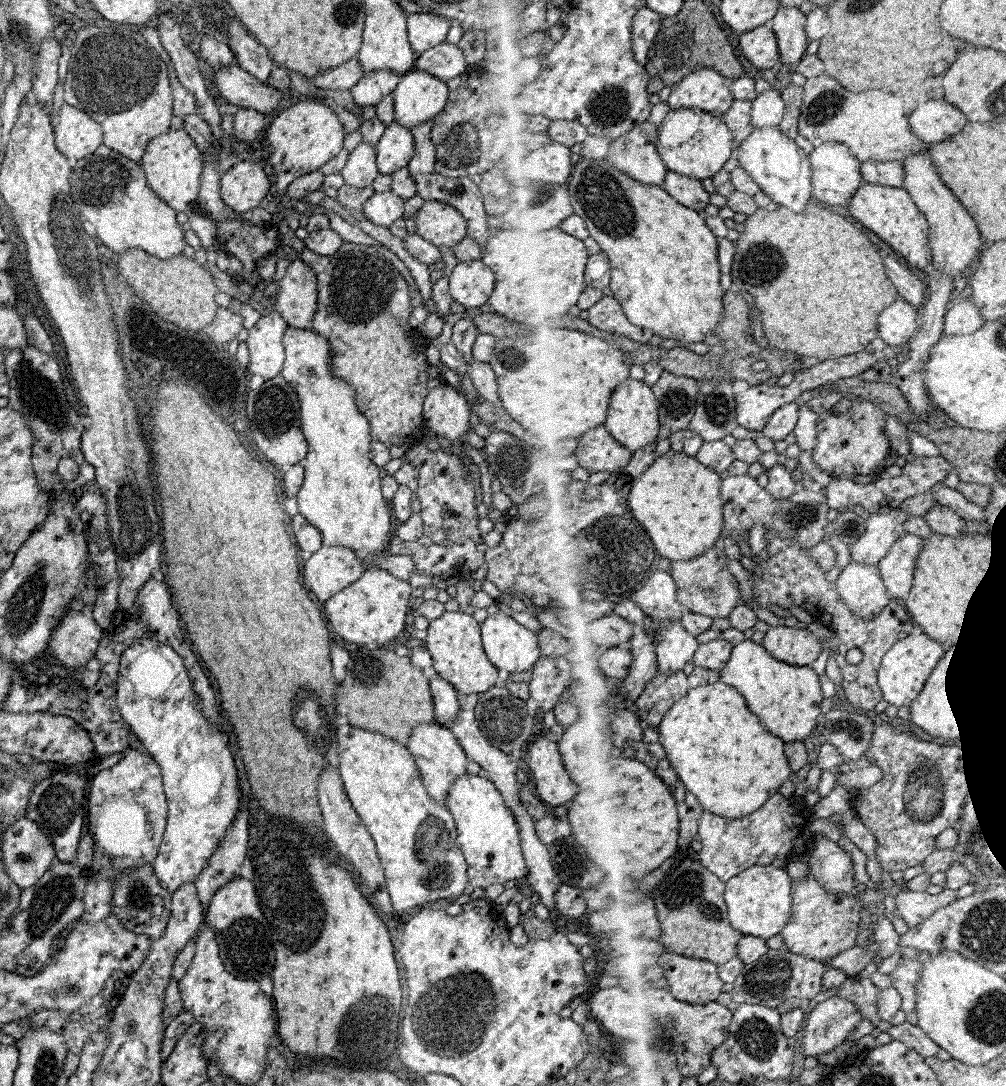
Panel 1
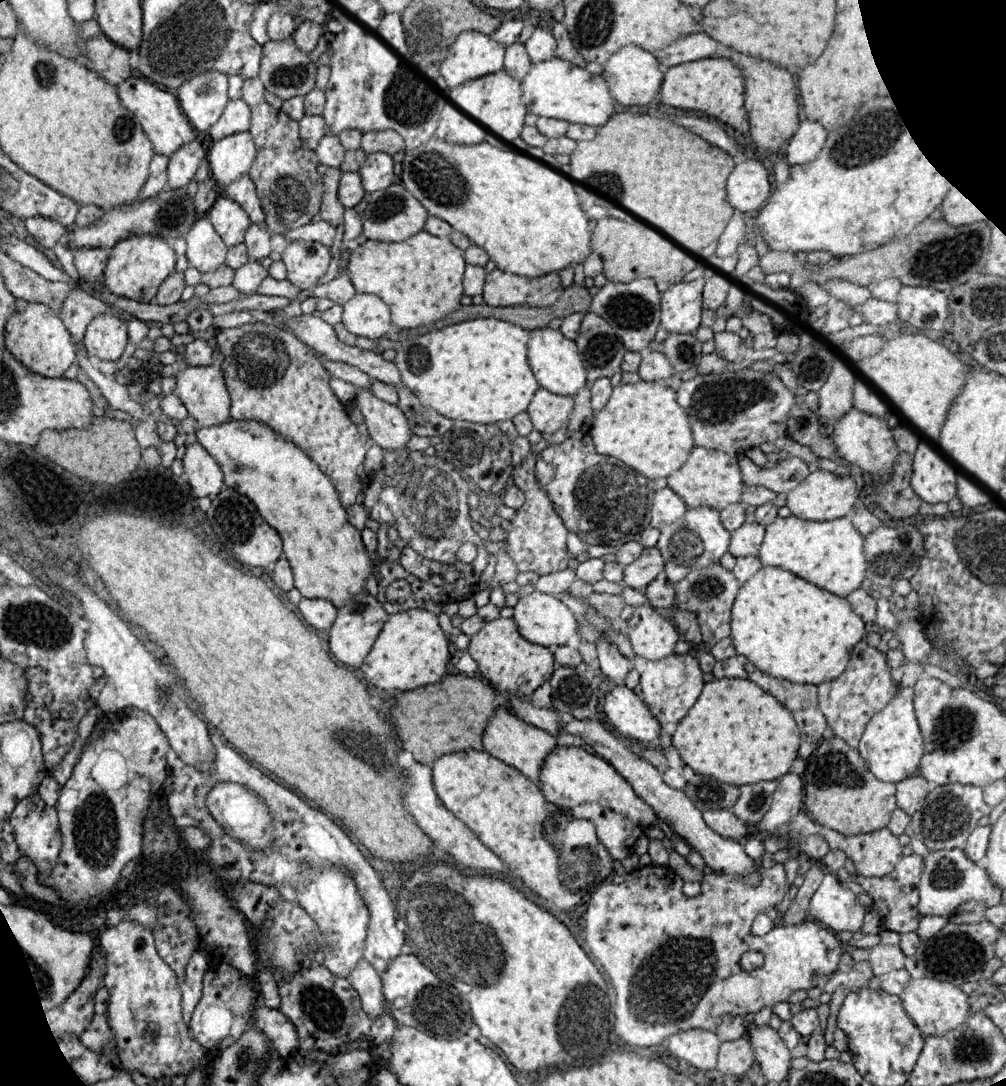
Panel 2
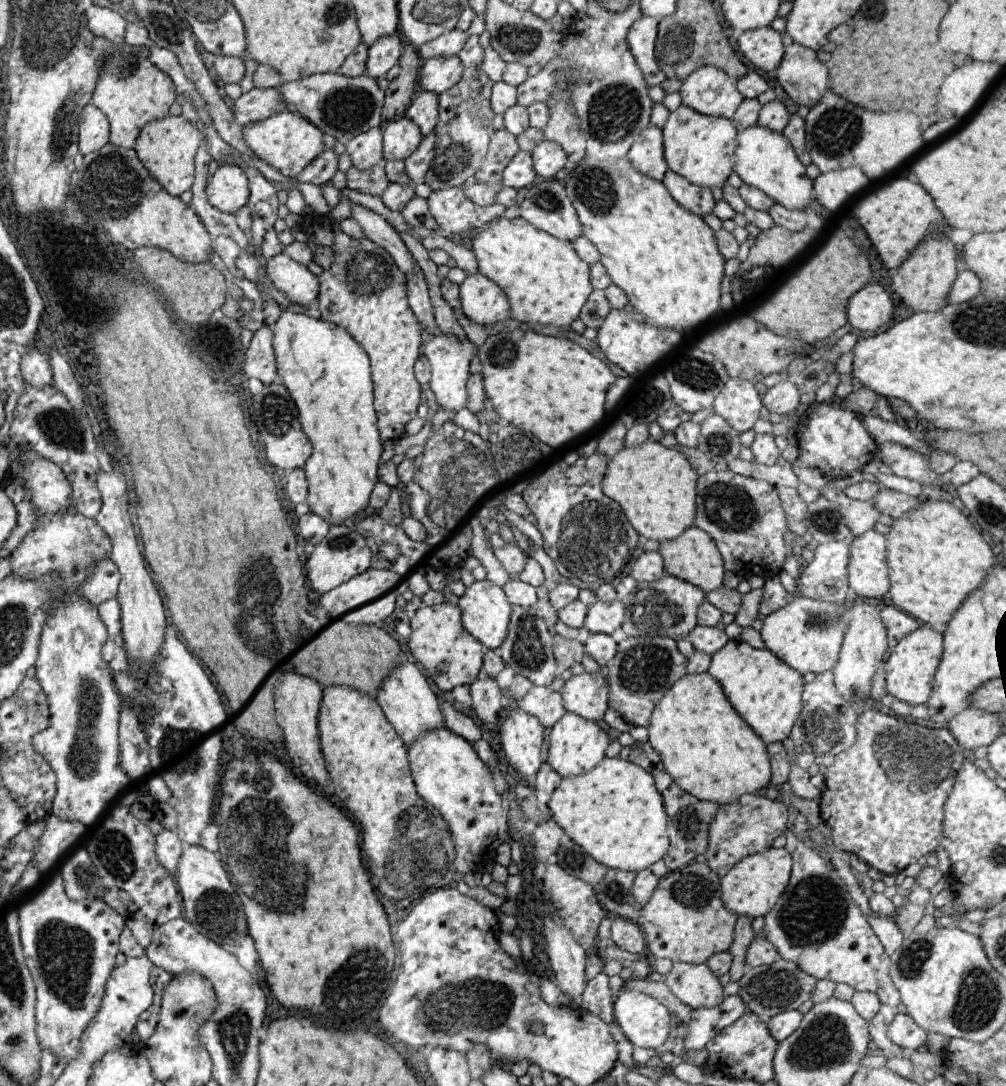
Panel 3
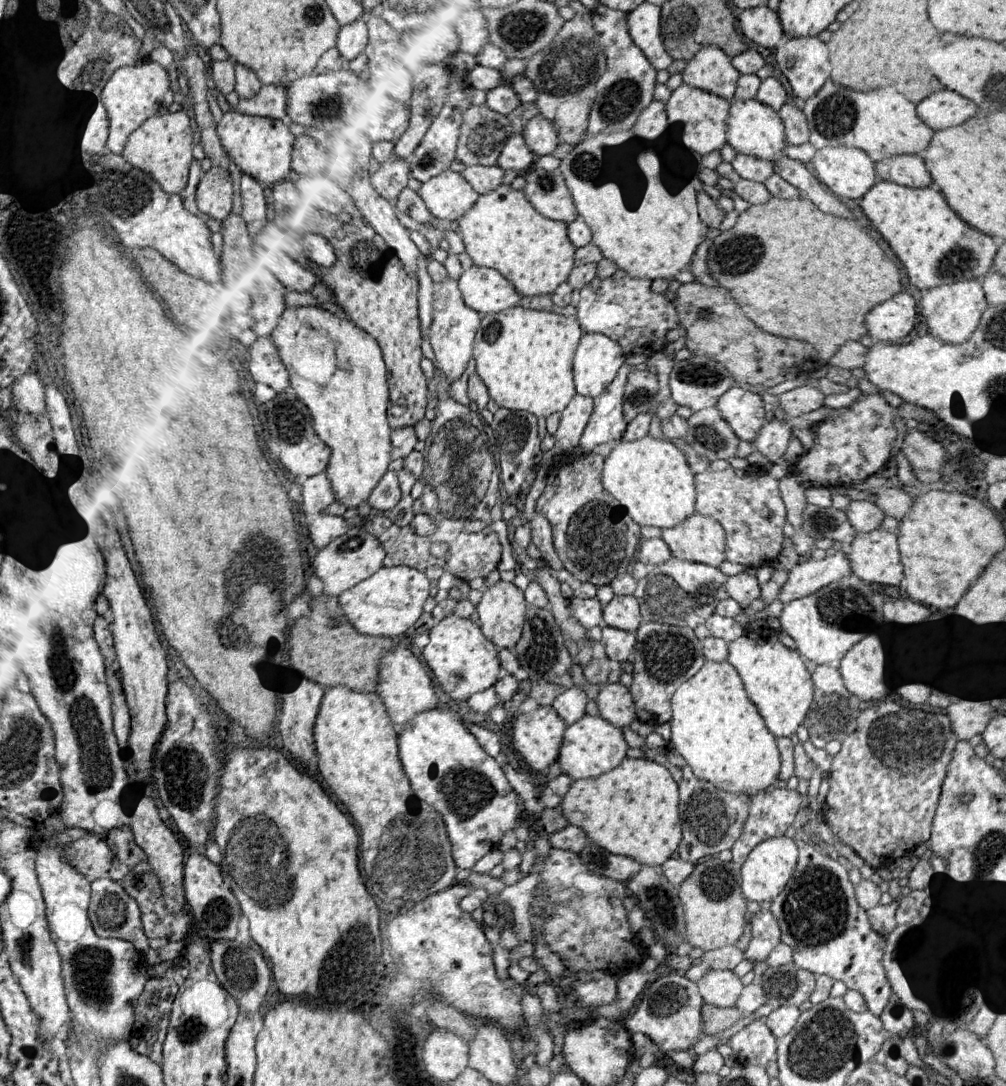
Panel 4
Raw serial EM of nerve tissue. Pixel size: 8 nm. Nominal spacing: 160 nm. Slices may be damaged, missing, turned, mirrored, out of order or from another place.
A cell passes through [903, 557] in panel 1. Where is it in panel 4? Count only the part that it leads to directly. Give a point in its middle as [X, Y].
[873, 554]

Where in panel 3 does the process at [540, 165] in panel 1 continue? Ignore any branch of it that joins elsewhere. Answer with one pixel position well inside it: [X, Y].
[549, 159]

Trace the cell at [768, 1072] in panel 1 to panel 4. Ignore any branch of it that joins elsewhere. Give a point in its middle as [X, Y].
[755, 1046]

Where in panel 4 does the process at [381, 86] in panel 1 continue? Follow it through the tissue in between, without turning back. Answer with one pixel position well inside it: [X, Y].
[353, 39]

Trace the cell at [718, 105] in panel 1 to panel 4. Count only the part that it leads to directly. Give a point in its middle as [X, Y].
[710, 69]

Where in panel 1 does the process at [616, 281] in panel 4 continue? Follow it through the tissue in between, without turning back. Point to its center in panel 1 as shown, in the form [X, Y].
[607, 314]

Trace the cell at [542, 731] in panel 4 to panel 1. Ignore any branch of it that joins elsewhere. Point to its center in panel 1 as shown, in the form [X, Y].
[552, 786]

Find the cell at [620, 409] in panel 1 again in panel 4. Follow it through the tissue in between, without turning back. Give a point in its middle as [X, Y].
[596, 361]

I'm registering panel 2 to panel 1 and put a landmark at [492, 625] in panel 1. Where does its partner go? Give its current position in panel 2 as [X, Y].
[529, 612]

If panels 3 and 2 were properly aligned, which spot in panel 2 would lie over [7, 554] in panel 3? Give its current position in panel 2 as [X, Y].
[56, 769]

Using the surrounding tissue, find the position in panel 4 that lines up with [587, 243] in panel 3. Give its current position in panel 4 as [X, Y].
[578, 223]

